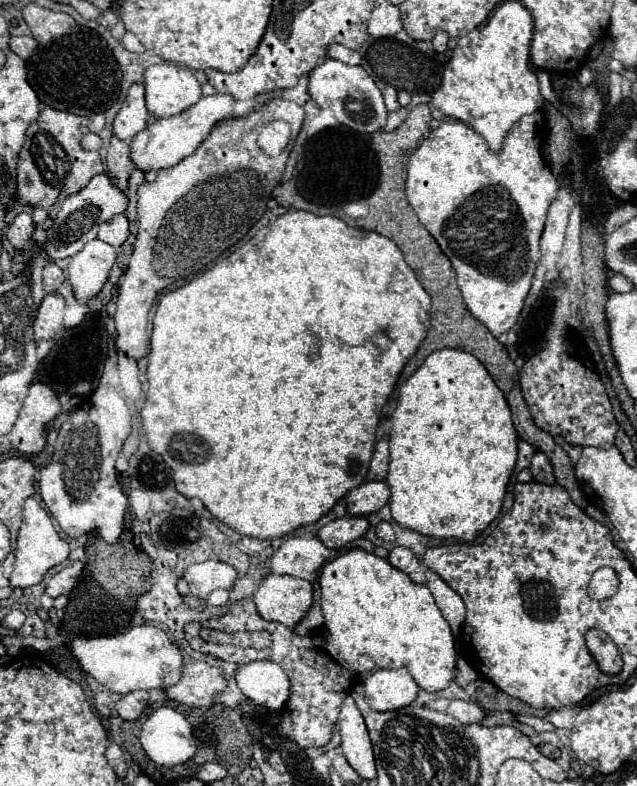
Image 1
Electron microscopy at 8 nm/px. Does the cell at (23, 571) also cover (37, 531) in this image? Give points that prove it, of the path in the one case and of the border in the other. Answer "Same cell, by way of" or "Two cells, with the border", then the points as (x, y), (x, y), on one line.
Same cell, by way of (30, 568)

